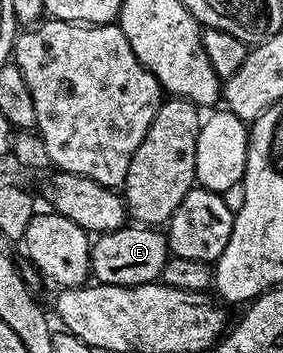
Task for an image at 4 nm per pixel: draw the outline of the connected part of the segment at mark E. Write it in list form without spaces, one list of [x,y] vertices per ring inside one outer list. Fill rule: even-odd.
[[[123,226],[111,232],[101,233],[91,243],[90,274],[97,283],[112,286],[131,288],[141,284],[152,284],[161,277],[170,255],[167,237],[157,227]]]

